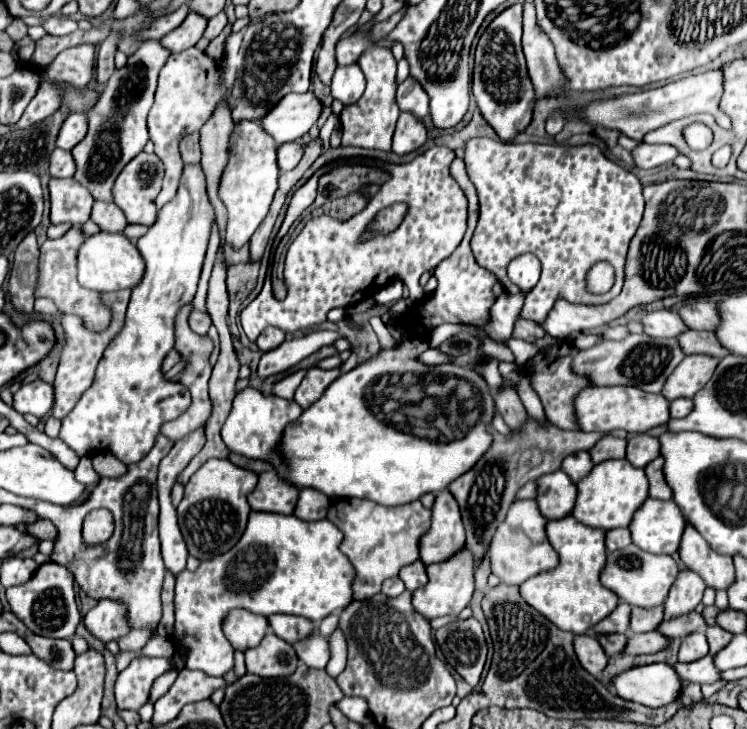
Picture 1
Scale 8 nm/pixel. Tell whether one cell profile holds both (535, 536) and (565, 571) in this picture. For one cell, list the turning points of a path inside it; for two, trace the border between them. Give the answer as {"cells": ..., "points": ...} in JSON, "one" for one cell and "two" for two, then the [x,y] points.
{"cells":"two","points":[[519,587],[528,578],[536,576],[540,572],[553,570],[559,564],[558,553],[552,548],[546,536],[545,527],[547,521]]}

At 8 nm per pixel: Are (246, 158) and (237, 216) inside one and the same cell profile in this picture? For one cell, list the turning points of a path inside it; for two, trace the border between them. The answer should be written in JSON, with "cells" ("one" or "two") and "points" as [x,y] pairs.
{"cells":"one","points":[[240,217]]}

